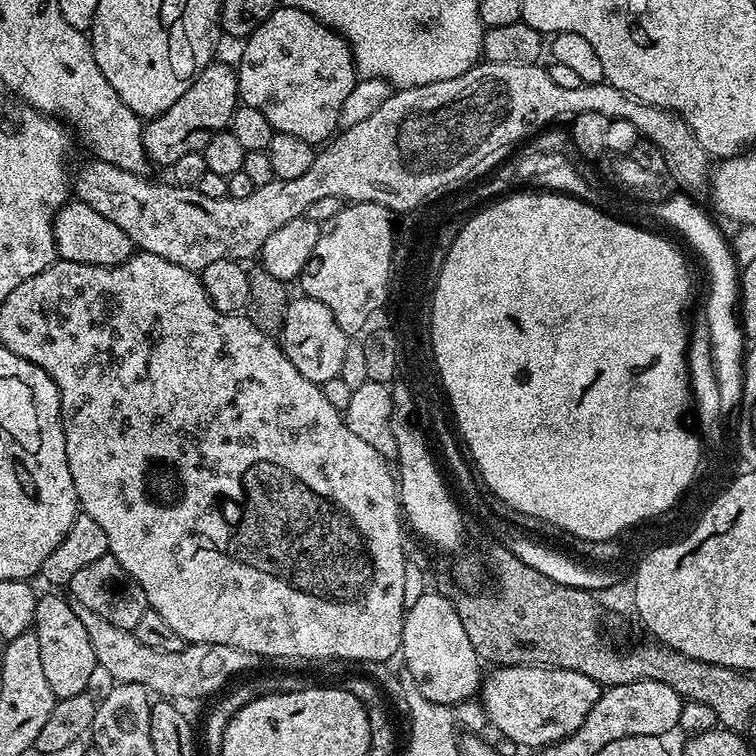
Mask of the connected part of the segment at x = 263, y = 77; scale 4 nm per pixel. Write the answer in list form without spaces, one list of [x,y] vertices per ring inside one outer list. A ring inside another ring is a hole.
[[[278,6],[274,14],[270,14],[270,18],[266,18],[258,30],[254,30],[254,34],[246,37],[242,47],[240,64],[236,68],[240,104],[254,106],[254,110],[260,111],[276,132],[294,134],[309,140],[314,146],[327,141],[337,131],[342,105],[346,103],[346,97],[350,95],[350,90],[354,90],[358,79],[352,46],[340,33],[325,26],[309,12]]]

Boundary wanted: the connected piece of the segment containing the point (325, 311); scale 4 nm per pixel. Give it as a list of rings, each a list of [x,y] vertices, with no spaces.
[[[303,294],[297,297],[297,300],[296,297],[289,299],[284,325],[278,333],[278,343],[284,349],[286,358],[294,362],[302,378],[310,378],[310,382],[322,386],[340,374],[350,336],[342,330],[342,326],[338,326],[334,314],[330,314],[330,306]]]

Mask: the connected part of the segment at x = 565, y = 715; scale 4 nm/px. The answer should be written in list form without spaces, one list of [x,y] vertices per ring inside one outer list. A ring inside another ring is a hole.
[[[505,664],[491,671],[483,677],[478,693],[487,723],[524,750],[539,750],[574,734],[586,722],[586,714],[590,714],[602,691],[594,678],[586,678],[586,674],[574,670],[544,668],[540,664]]]

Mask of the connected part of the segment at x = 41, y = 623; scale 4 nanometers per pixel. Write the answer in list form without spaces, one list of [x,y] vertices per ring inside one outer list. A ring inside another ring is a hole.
[[[41,595],[36,602],[34,625],[38,647],[42,649],[42,671],[46,673],[46,682],[50,682],[50,690],[59,699],[88,692],[88,683],[98,672],[90,634],[86,634],[86,626],[82,626],[82,618],[78,618],[73,601],[64,596]]]

